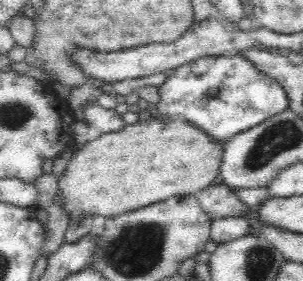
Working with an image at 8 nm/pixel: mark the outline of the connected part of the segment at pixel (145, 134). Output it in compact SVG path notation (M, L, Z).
M145 117L143 121L123 126L121 130L101 134L82 145L71 156L64 172L57 177L57 204L70 218L103 215L107 218L159 203L172 195L191 194L215 183L223 145L215 143L203 130L186 120L170 119L168 123Z

